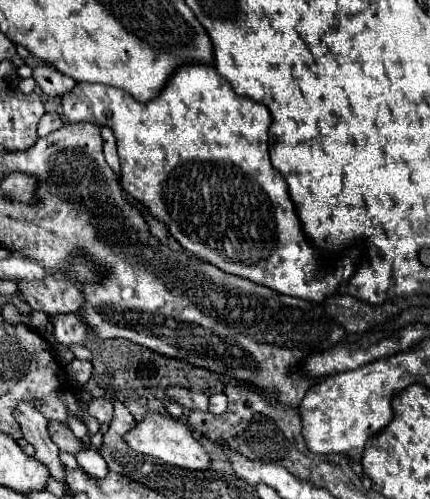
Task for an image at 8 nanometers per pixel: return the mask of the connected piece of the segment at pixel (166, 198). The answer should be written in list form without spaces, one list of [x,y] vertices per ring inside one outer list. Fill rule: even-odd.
[[[189,65],[179,69],[169,79],[165,91],[149,103],[139,103],[117,87],[79,83],[73,93],[61,99],[61,105],[67,121],[93,119],[97,125],[107,123],[113,129],[121,159],[121,185],[135,199],[145,203],[187,251],[207,259],[221,271],[267,285],[285,295],[323,301],[357,269],[359,249],[343,251],[339,263],[335,263],[335,271],[319,279],[323,259],[303,235],[293,201],[289,199],[287,183],[269,159],[271,113],[263,103],[235,95],[231,85],[213,67]]]

